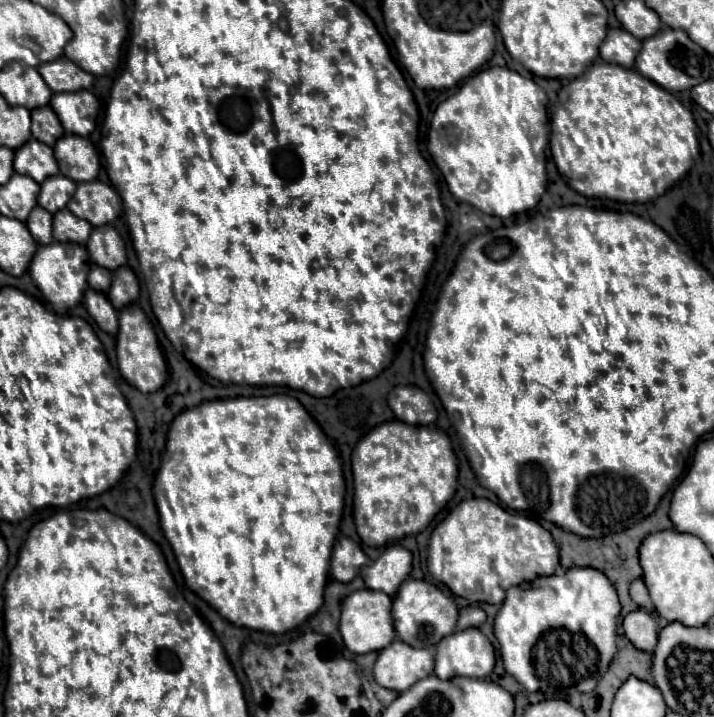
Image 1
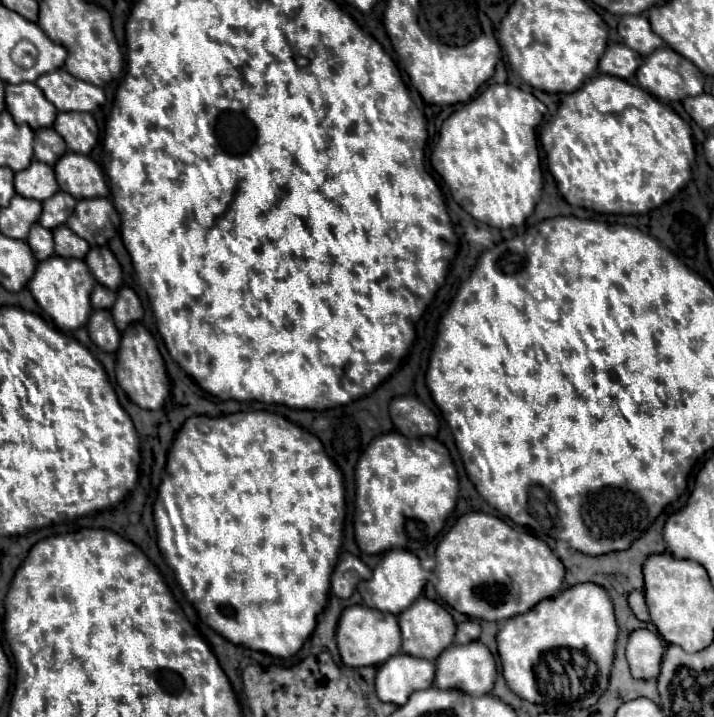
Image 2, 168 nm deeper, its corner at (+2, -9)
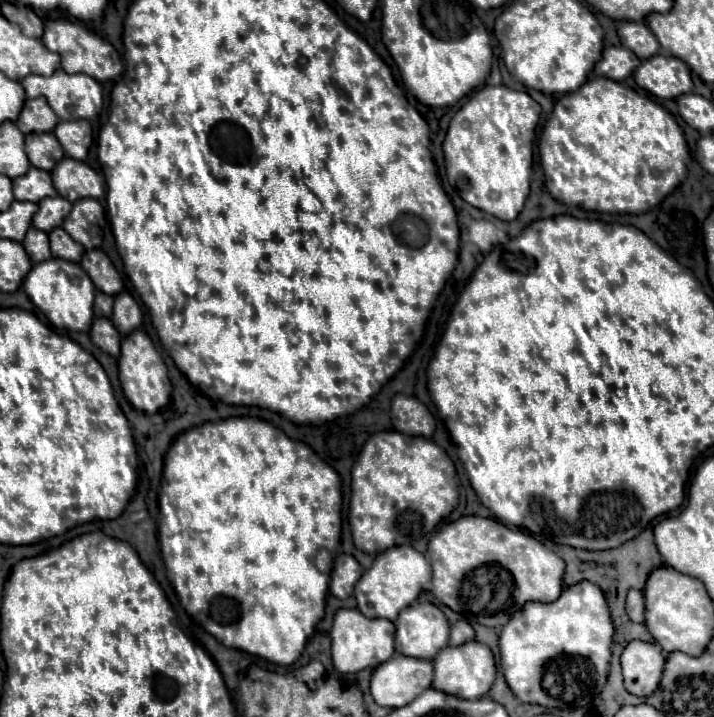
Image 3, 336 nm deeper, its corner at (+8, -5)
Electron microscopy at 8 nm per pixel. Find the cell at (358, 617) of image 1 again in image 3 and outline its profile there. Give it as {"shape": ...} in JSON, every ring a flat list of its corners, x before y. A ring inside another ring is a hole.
{"shape":[[339,609,335,613,333,629,331,629,331,641,333,641,333,665,341,673,357,673,367,667,375,669,377,665,385,663,393,655,393,643,395,643,395,625,387,619,369,619,361,615,357,609]]}

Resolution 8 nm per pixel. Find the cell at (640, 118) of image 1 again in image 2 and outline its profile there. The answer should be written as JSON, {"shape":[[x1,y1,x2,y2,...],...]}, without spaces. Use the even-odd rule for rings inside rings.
{"shape":[[597,75,597,77,591,77,585,81,585,85,581,89,577,89,575,93,569,93,565,95,559,104,559,108,551,123,546,124,540,132,540,142,545,147,545,153,547,153,547,163,549,163,549,171,553,173,555,181,557,181,557,187,561,191,561,195,565,197,565,201,569,205,575,205,575,207,582,207,585,209,593,209,598,213,604,214,621,214,621,215,633,215,647,213,655,207,659,207,661,203,669,201,673,196,683,189,689,182,691,177,691,159,695,159,694,140,691,137,691,127,669,107,665,105,663,101,655,99,653,95,649,95,647,91,643,91,641,87,637,85,631,85,629,81,625,79,615,79,613,75]]}

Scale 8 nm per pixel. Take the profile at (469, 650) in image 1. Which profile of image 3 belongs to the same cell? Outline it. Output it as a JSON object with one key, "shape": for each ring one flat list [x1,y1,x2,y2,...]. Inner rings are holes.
{"shape":[[479,641,463,643,461,647,445,647,445,651,437,653,435,665,435,677,433,677,433,689,445,691,449,695,461,697,461,699,481,699,489,693,493,681,495,681,495,659,487,645]]}

